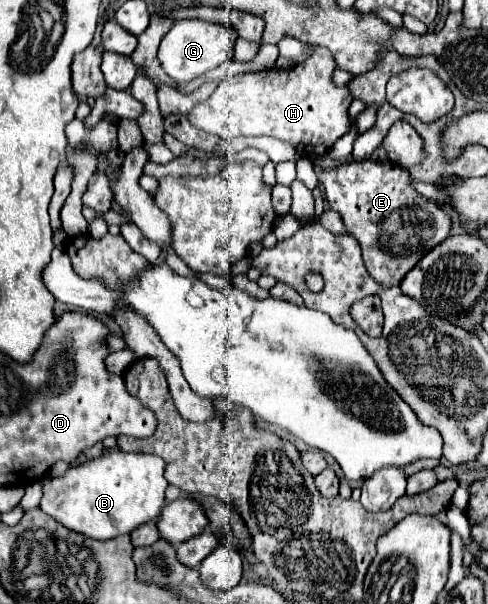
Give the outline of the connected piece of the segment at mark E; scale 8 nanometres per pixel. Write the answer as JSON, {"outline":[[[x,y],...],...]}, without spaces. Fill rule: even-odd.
{"outline":[[[314,158],[314,170],[316,170],[318,180],[324,184],[324,192],[326,192],[330,208],[342,216],[348,232],[358,240],[368,273],[384,287],[398,286],[402,282],[402,278],[406,276],[406,272],[412,270],[426,252],[430,252],[434,246],[438,246],[442,240],[446,240],[450,236],[450,226],[452,226],[450,216],[434,200],[428,200],[422,194],[418,194],[412,188],[408,170],[400,168],[398,164],[394,164],[390,160],[384,160],[384,162],[362,160],[362,162],[342,164],[342,166],[330,168],[330,170],[320,170],[316,166],[316,158]],[[412,236],[416,236],[418,244],[420,244],[420,250],[416,250],[416,252],[410,244]]]}

